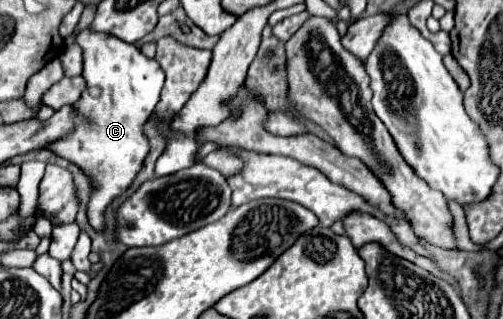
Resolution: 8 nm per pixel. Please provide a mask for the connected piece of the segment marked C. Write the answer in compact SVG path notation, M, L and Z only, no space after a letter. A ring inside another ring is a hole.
M83 28L75 36L75 42L83 48L83 78L87 80L87 88L73 104L79 112L75 132L49 148L61 158L81 166L93 178L95 192L91 194L87 216L91 226L101 230L107 204L129 188L149 152L149 142L143 136L143 124L159 102L165 74L157 60L147 58L135 44L129 44L109 32ZM89 88L99 88L99 96L93 96Z

